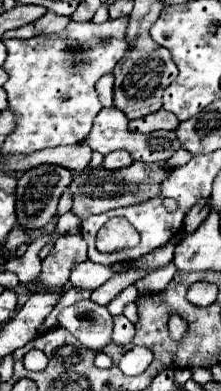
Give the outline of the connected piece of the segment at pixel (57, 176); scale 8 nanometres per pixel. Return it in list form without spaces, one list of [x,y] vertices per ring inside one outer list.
[[[49,163],[25,171],[17,181],[17,223],[27,229],[41,229],[51,217],[55,217],[57,201],[63,189],[71,183],[73,173],[65,167],[53,167]]]

